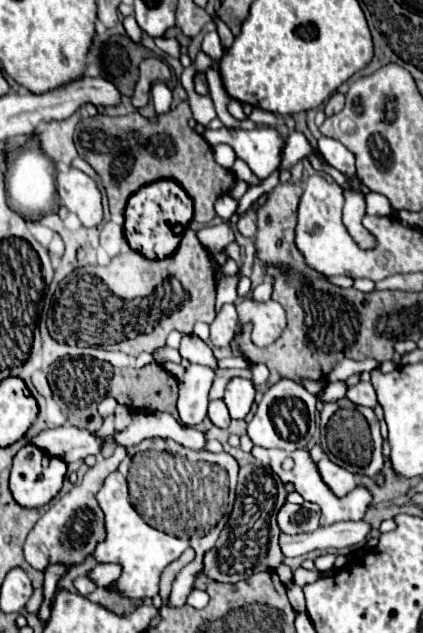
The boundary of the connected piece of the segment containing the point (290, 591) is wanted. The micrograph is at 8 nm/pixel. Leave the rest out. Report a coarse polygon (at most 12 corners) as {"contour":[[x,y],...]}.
{"contour":[[295,583],[287,587],[291,607],[305,613],[305,597]]}

